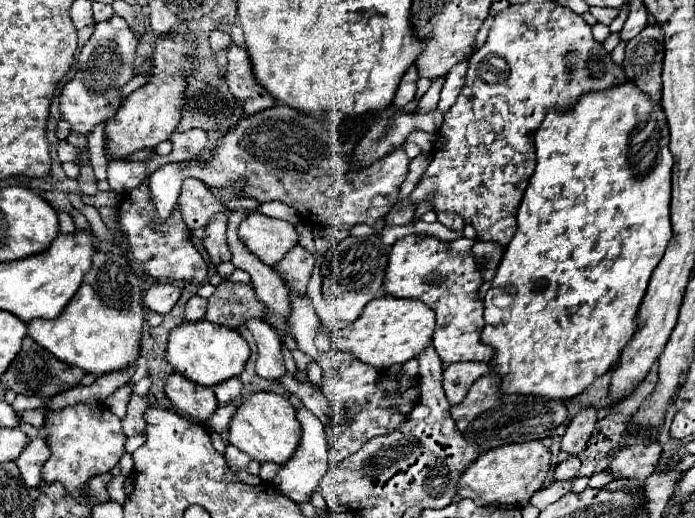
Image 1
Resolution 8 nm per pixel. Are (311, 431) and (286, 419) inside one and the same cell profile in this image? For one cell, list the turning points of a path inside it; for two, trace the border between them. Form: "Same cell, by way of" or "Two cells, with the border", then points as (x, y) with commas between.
Two cells, with the border (281, 467), (292, 458), (301, 440), (301, 426), (296, 416), (297, 410)

